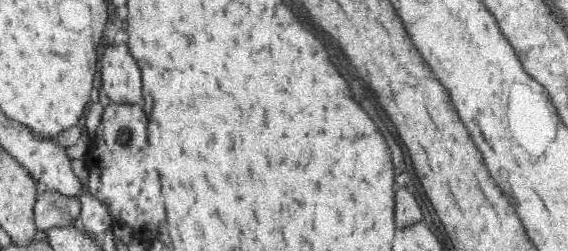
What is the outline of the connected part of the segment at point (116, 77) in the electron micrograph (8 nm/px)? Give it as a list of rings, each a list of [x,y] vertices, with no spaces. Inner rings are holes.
[[[113,45],[101,57],[101,92],[117,104],[143,105],[141,71],[128,45]]]

